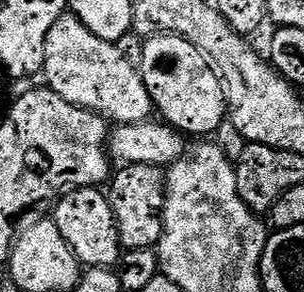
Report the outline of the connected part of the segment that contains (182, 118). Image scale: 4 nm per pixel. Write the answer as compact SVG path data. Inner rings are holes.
M154 34L147 40L150 41L142 48L140 71L155 109L162 111L161 119L183 134L206 136L216 131L227 119L228 105L224 81L210 57L183 36ZM158 60L162 60L159 68Z

